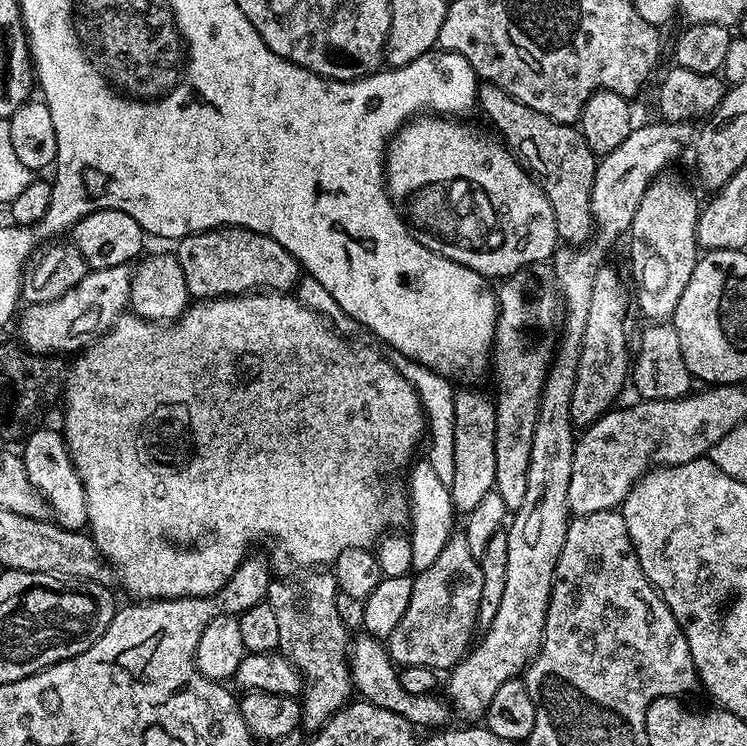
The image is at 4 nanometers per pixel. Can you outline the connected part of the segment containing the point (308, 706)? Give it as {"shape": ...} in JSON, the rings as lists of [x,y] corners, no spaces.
{"shape":[[[308,570],[297,580],[273,579],[268,585],[267,603],[274,606],[274,614],[278,618],[278,642],[280,651],[288,663],[294,665],[304,679],[302,693],[303,727],[318,730],[340,711],[354,696],[354,673],[350,667],[350,629],[338,618],[336,605],[337,585],[333,573],[328,570]]]}

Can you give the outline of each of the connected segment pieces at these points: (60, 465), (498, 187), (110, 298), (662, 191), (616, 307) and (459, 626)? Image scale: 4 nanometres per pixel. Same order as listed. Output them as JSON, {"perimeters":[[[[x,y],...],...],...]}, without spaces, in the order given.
{"perimeters":[[[[40,428],[28,436],[22,449],[26,474],[30,474],[30,482],[46,498],[50,516],[55,523],[66,530],[81,531],[88,523],[86,514],[86,490],[82,486],[82,478],[78,478],[78,470],[68,453],[63,435],[52,428]]],[[[421,114],[407,121],[388,145],[384,162],[388,192],[401,196],[409,188],[417,188],[428,181],[454,176],[470,178],[470,182],[478,182],[482,190],[491,192],[500,216],[504,216],[504,224],[508,224],[508,232],[512,232],[508,244],[504,244],[500,252],[484,256],[484,268],[476,272],[485,278],[507,278],[519,268],[551,261],[558,248],[558,237],[550,198],[546,198],[532,173],[499,139],[491,140],[486,133],[464,123],[468,122],[439,114]]],[[[126,264],[94,268],[84,275],[78,286],[74,286],[74,290],[66,290],[62,298],[54,298],[54,302],[27,305],[18,316],[19,343],[29,352],[37,354],[76,354],[89,348],[99,336],[108,333],[119,316],[125,315],[129,307],[132,274],[133,269]]],[[[664,172],[653,178],[636,208],[628,231],[630,270],[636,286],[634,300],[650,322],[671,319],[700,257],[696,241],[700,202],[680,177],[670,173]]],[[[601,270],[594,278],[593,294],[589,314],[586,317],[585,333],[582,334],[580,361],[576,367],[576,381],[574,382],[574,394],[570,398],[570,414],[572,423],[576,426],[587,426],[605,412],[609,411],[617,403],[620,391],[624,388],[624,380],[630,376],[630,348],[628,352],[628,300],[630,304],[630,292],[624,289],[620,276],[616,272]]],[[[456,532],[434,564],[413,579],[408,608],[386,640],[389,656],[400,668],[426,666],[437,672],[449,671],[467,655],[478,626],[478,605],[482,598],[480,561],[472,555],[464,534]]]]}

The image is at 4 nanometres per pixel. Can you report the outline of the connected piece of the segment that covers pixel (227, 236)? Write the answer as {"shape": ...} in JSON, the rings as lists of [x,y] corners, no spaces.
{"shape":[[[212,228],[208,232],[183,236],[175,245],[174,254],[178,258],[178,266],[182,266],[182,274],[186,274],[188,294],[193,301],[217,300],[220,296],[243,296],[261,290],[288,294],[295,289],[302,275],[302,265],[285,248],[278,246],[274,238],[266,238],[266,234],[245,228]]]}

